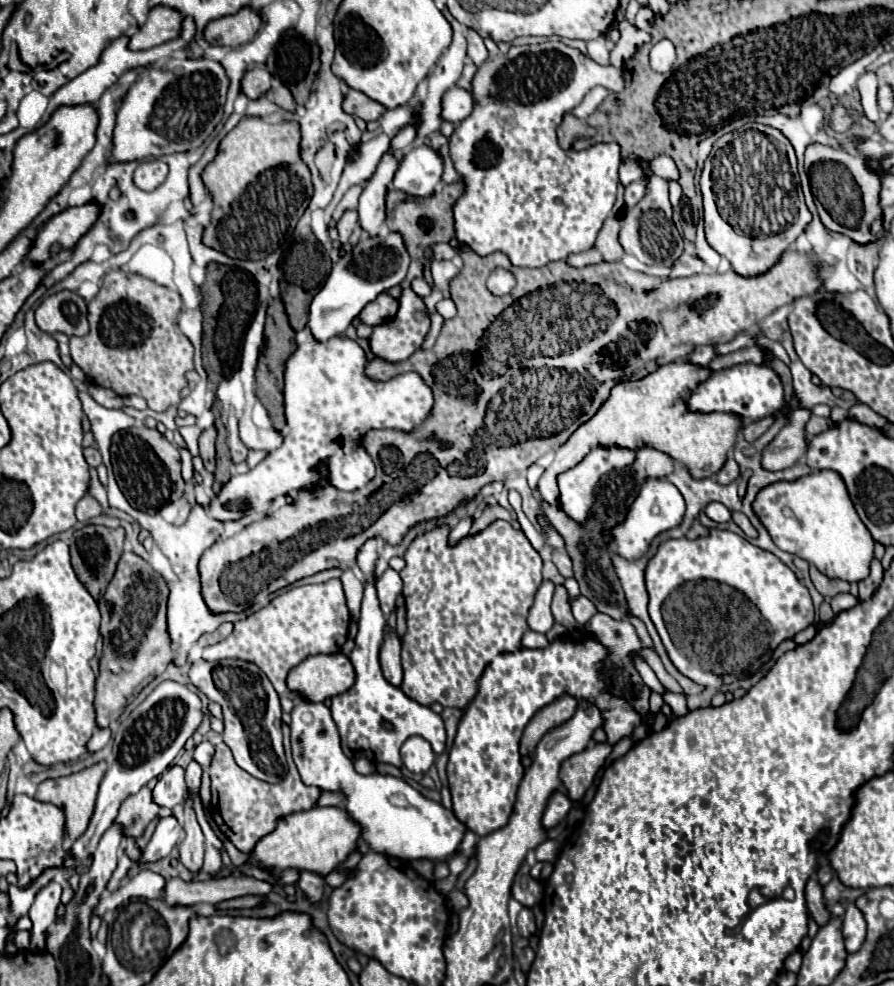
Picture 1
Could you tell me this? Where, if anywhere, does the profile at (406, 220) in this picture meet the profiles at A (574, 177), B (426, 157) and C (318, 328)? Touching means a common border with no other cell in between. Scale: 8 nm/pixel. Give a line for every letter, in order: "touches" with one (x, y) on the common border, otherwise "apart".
A: touches (456, 202)
B: touches (418, 197)
C: touches (404, 242)

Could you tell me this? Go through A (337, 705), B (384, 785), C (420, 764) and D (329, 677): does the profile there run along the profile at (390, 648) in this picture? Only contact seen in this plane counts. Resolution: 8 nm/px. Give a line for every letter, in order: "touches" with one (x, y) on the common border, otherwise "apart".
A: touches (380, 665)
B: apart
C: apart
D: apart

